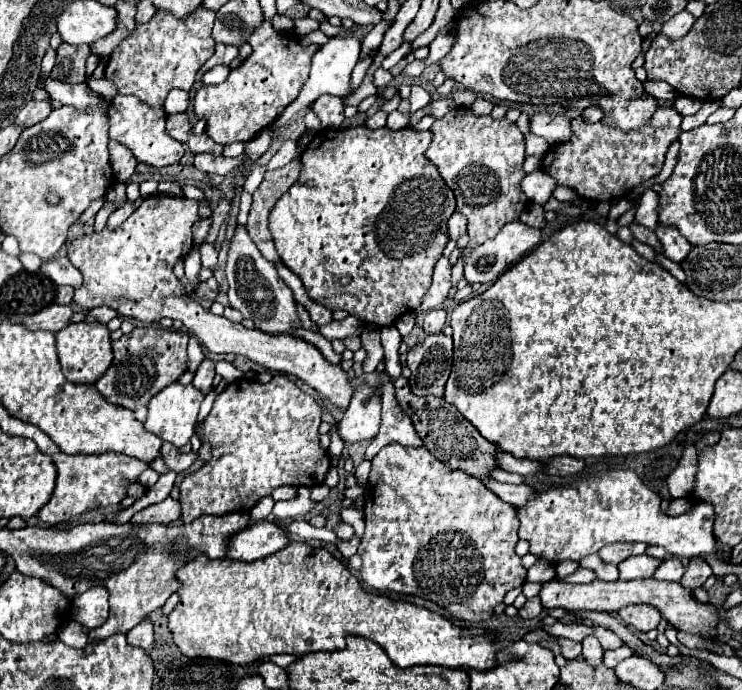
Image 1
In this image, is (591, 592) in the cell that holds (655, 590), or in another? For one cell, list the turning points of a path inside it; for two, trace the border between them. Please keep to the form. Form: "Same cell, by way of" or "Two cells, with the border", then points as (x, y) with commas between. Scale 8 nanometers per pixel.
Same cell, by way of (624, 588)

